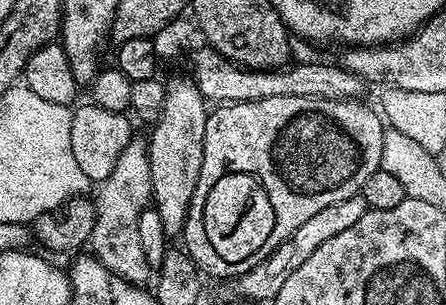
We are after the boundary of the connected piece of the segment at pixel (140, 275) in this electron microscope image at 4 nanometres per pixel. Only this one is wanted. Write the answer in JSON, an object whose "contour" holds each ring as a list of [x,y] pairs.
{"contour":[[[139,136],[132,137],[131,143],[117,160],[117,168],[113,168],[113,172],[109,172],[109,176],[105,176],[105,180],[98,183],[96,190],[99,191],[93,194],[95,223],[89,243],[90,253],[101,264],[105,264],[109,272],[121,276],[127,282],[146,283],[146,278],[152,277],[153,269],[141,246],[138,220],[141,212],[152,205],[147,142],[139,139]]]}

